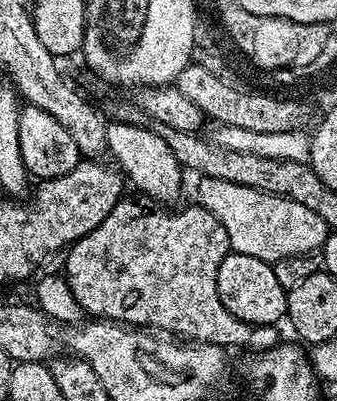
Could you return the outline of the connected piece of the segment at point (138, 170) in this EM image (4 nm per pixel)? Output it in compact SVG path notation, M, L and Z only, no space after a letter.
M110 121L106 124L105 131L107 152L116 159L115 164L121 169L125 178L137 188L143 196L147 196L152 201L162 204L173 204L182 189L182 176L184 170L176 159L176 155L172 153L171 147L167 141L156 135L155 132L148 128L136 127L134 124L124 124L119 121Z

